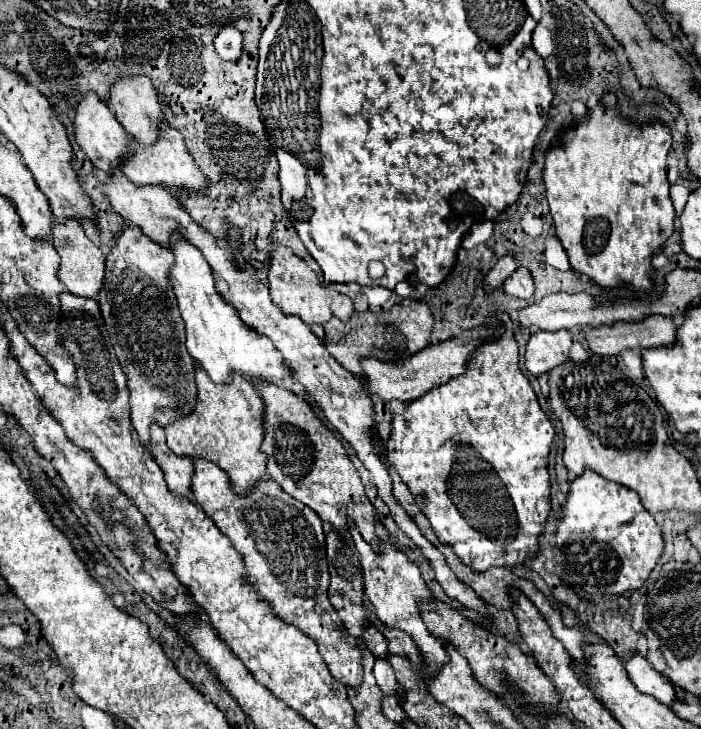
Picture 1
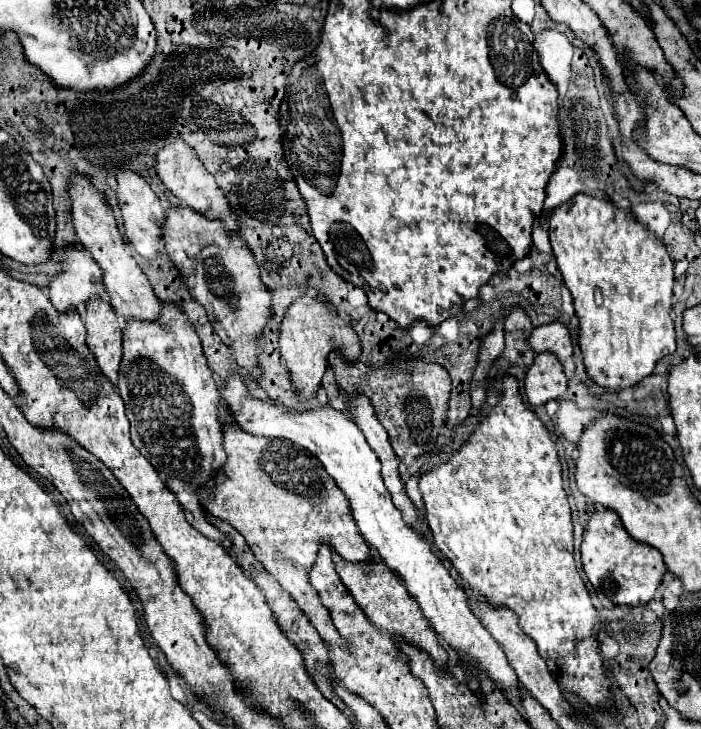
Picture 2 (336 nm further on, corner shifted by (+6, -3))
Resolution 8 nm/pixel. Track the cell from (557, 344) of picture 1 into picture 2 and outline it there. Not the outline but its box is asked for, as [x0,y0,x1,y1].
[525,355,567,405]

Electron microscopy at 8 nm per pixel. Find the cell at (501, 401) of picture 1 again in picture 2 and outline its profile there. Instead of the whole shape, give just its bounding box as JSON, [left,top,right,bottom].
[419,375,615,707]

